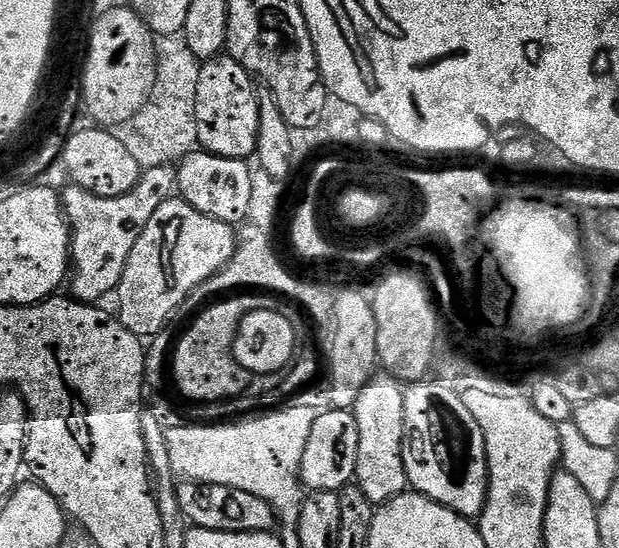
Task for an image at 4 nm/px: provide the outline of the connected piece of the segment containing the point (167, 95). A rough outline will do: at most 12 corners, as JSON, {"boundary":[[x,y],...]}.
{"boundary":[[181,35],[153,40],[151,97],[121,141],[141,168],[198,150],[202,60]]}

